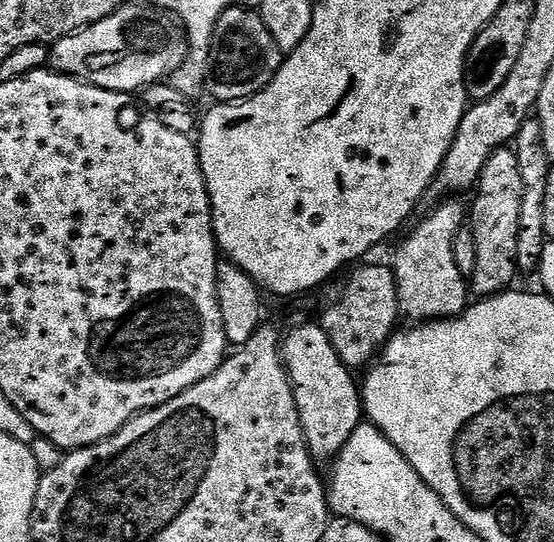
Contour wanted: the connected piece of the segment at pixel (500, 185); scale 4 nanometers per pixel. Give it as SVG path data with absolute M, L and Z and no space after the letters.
M508 146L501 147L483 165L483 173L475 184L477 196L471 203L471 230L475 237L475 269L471 291L477 297L492 297L514 286L519 245L519 209L523 205L523 177L519 173L519 157Z

